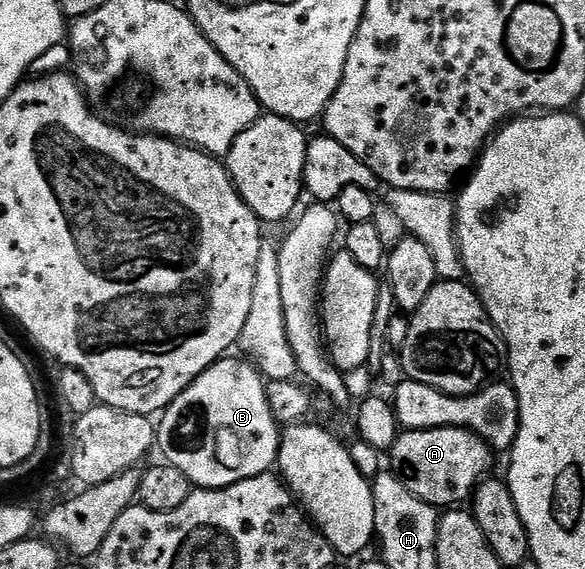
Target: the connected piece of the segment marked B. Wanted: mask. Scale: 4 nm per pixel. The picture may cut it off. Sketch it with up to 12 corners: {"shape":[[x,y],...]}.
{"shape":[[217,360],[161,413],[156,448],[198,488],[275,467],[267,381]]}

